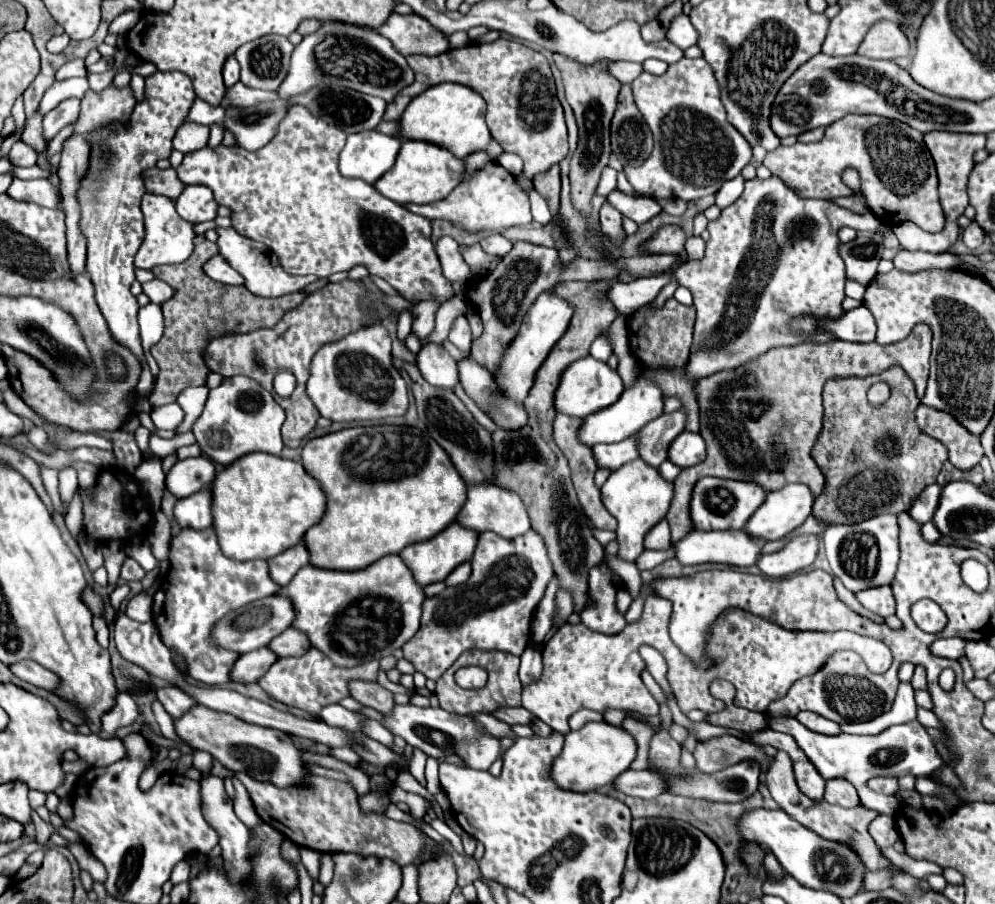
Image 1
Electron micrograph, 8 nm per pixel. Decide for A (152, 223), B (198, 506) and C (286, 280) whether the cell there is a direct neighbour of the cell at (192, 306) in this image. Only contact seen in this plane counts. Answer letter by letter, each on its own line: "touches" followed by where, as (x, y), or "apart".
A: touches (181, 261)
B: apart
C: touches (269, 297)

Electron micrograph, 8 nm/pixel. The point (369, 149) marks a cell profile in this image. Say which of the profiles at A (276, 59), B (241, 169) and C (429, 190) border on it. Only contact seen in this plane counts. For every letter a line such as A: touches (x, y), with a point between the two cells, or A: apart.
A: apart
B: touches (345, 175)
C: touches (392, 166)

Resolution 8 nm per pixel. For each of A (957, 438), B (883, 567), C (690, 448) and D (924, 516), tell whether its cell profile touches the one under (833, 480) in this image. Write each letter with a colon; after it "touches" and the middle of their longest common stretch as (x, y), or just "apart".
A: touches (927, 433)
B: touches (863, 519)
C: apart
D: touches (920, 494)

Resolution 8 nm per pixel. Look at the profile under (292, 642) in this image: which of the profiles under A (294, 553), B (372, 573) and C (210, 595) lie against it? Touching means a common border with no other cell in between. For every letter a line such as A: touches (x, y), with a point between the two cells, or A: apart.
A: apart
B: touches (304, 633)
C: apart

